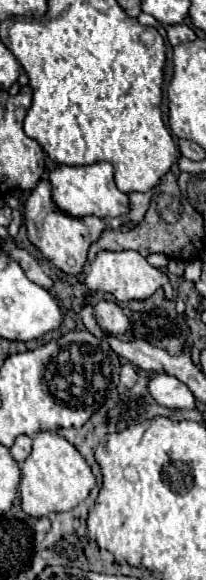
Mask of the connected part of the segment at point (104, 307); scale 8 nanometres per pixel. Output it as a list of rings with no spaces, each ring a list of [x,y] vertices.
[[[100,301],[94,309],[96,309],[96,313],[94,313],[96,321],[98,321],[98,325],[106,333],[110,333],[110,335],[122,335],[122,333],[126,333],[128,325],[130,325],[130,319],[122,311],[122,307],[118,307],[112,301]]]

